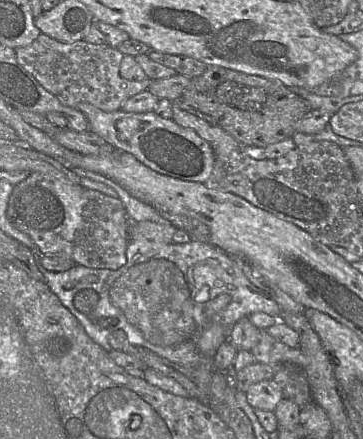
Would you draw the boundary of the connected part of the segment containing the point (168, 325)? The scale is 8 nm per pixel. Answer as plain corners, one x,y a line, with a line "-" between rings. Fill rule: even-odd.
143,236
131,237
126,249
127,261
117,270
94,269
75,264
64,272
48,272
44,275
44,282
79,321
87,335
107,352
117,350
111,347
109,336
116,330
126,333
129,345
138,346
152,351
158,356
173,363
184,366
197,366
199,363
212,363
213,358
206,358
200,354
197,348
197,339
209,320
206,318
206,306
221,294
229,294
231,301
220,313
220,324
228,330
243,317
249,317
252,313
263,312
279,318
282,313
280,306
274,299
255,286
244,274
236,262
236,259
211,243
191,240
188,243
177,244
175,242
163,244
151,241
-
87,276
97,276
96,282
88,282
-
83,290
94,290
99,300
94,309
94,317
98,324
74,305
76,295

